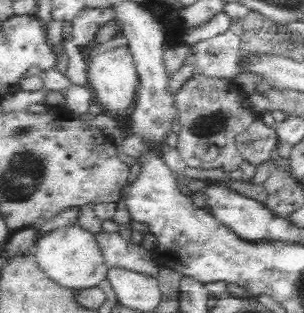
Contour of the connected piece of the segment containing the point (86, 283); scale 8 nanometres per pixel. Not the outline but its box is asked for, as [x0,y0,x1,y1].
[34,223,108,290]

